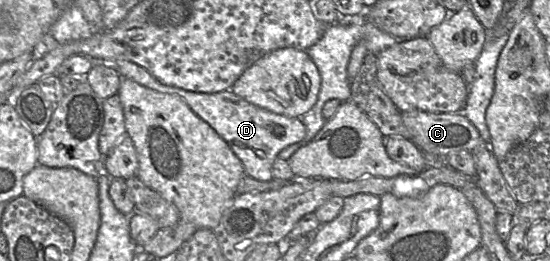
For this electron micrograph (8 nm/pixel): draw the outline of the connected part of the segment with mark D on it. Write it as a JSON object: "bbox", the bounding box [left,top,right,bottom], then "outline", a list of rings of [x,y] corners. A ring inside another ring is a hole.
{"bbox":[115,60,306,180],"outline":[[[118,60],[115,67],[123,78],[129,78],[155,91],[182,98],[198,117],[227,142],[241,161],[246,175],[256,180],[274,179],[272,166],[279,153],[287,146],[301,142],[305,138],[306,129],[300,118],[287,117],[262,109],[237,96],[231,89],[217,93],[188,91],[161,83],[148,70],[129,60]]]}

